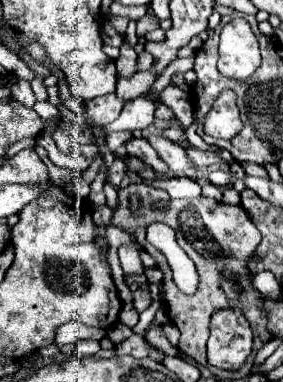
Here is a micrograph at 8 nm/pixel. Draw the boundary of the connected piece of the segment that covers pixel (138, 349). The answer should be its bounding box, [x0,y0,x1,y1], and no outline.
[116,334,164,360]

